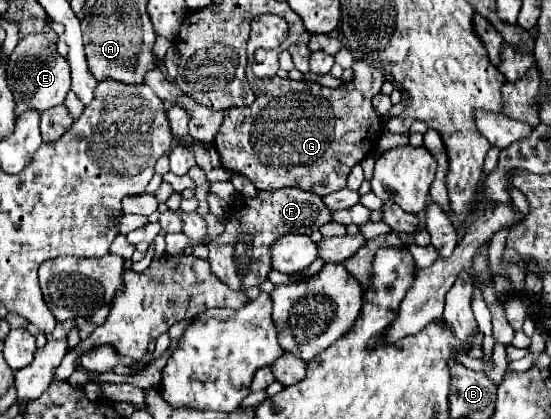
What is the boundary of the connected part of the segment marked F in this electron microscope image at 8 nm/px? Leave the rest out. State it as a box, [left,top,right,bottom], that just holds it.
[210,187,332,291]

